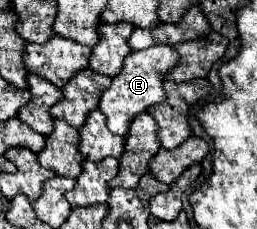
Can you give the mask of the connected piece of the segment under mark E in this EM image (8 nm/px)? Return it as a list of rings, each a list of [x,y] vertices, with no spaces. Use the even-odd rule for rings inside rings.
[[[165,44],[145,48],[145,50],[137,50],[137,52],[131,52],[129,56],[125,56],[121,72],[117,76],[113,76],[111,86],[101,94],[101,100],[99,100],[99,110],[105,114],[107,128],[113,134],[125,136],[127,130],[129,130],[129,122],[137,114],[145,112],[151,104],[165,100],[161,82],[163,82],[165,72],[169,68],[173,68],[173,64],[177,64],[177,54],[173,52],[171,46],[165,46]]]

